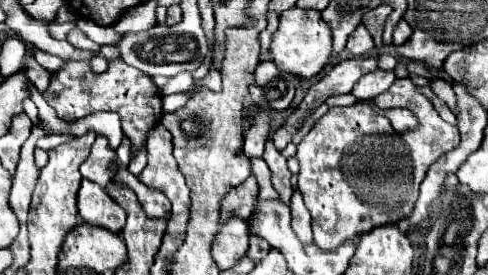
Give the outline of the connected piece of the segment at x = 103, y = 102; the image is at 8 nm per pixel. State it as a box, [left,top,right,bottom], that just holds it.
[48,60,164,156]

